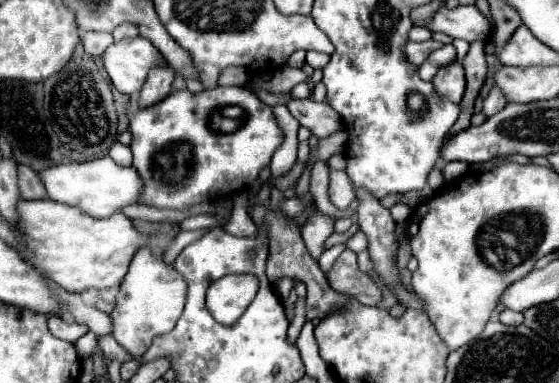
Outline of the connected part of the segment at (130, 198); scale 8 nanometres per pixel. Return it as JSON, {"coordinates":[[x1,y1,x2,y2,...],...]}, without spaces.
{"coordinates":[[101,157,85,163,63,163,49,167,39,173,41,181,47,187,47,195,53,201,79,207,93,217,109,217,123,207,139,203,143,191,143,179,137,175,135,167,121,167,111,157]]}

